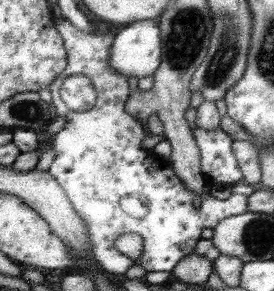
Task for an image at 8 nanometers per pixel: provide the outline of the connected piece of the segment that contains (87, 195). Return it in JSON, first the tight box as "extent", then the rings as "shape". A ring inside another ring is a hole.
{"extent":[46,18,248,275],"shape":[[[54,18],[52,23],[63,37],[64,47],[67,49],[67,67],[64,73],[57,76],[52,85],[48,86],[48,89],[56,115],[64,117],[66,123],[60,131],[52,135],[50,149],[54,152],[54,157],[46,171],[59,182],[59,186],[67,194],[68,201],[87,225],[89,240],[93,245],[91,255],[98,267],[116,275],[124,274],[132,264],[139,264],[146,271],[169,272],[184,256],[194,251],[196,243],[202,242],[200,237],[202,229],[212,229],[220,220],[248,211],[247,195],[232,192],[228,198],[220,200],[206,192],[201,195],[198,207],[194,207],[191,191],[181,182],[174,170],[156,165],[158,159],[154,159],[154,155],[150,155],[140,147],[145,136],[143,123],[123,108],[130,95],[127,79],[110,70],[107,64],[112,37],[82,33],[63,18]],[[78,74],[86,76],[92,82],[97,94],[94,107],[83,112],[68,110],[58,94],[64,79]],[[123,233],[137,233],[142,238],[143,250],[138,263],[133,263],[114,247],[114,241]]]}

